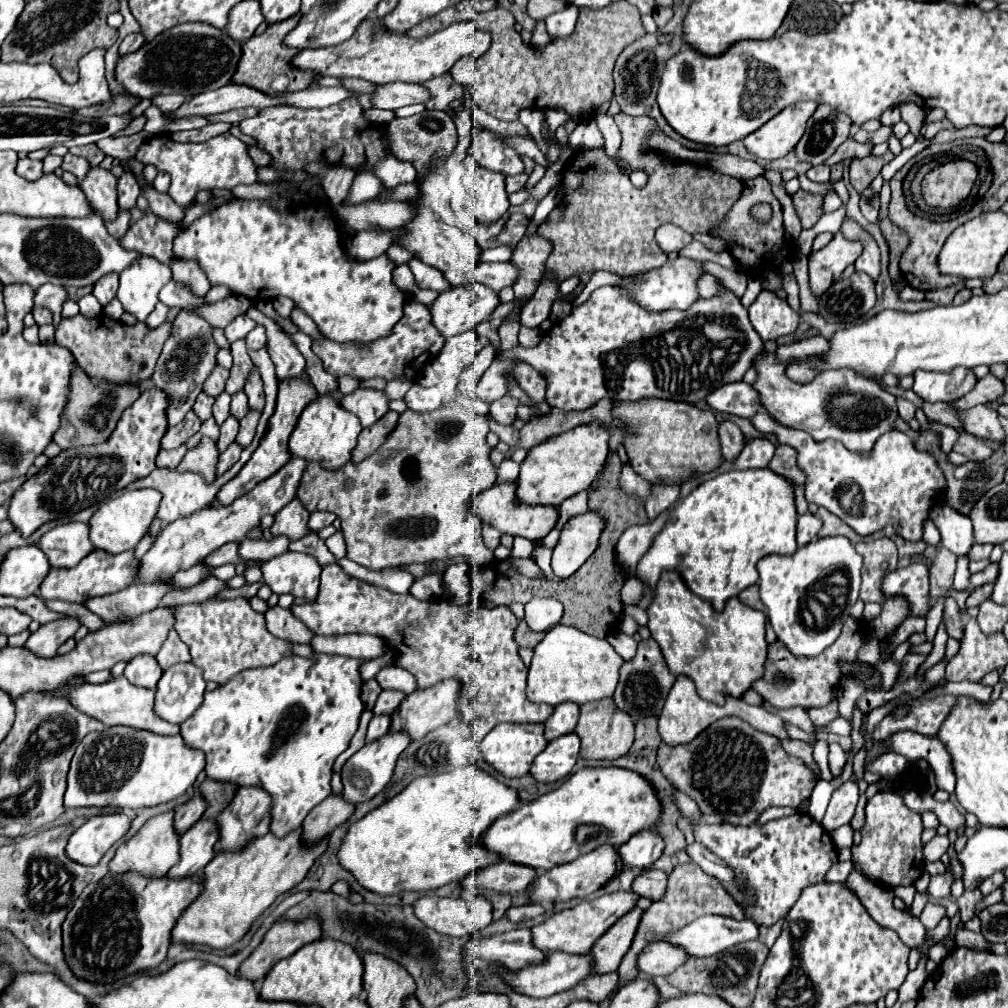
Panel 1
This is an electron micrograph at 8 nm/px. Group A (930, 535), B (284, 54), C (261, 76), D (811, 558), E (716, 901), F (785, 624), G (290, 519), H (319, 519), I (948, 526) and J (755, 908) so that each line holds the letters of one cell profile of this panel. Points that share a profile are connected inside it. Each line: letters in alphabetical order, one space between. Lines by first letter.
A
B C
D F
E
G
H
I
J

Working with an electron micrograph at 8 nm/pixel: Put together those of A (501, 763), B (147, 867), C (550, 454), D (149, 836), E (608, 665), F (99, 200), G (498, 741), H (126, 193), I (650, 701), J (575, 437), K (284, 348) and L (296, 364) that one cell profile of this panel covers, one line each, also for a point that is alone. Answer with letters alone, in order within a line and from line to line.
A G
B D
C J
E
F
H
I
K L

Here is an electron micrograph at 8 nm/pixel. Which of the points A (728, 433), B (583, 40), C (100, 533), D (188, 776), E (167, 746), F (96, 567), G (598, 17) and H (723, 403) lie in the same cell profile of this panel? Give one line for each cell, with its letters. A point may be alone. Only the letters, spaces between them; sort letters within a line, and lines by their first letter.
A
B G
C
D E
F
H

